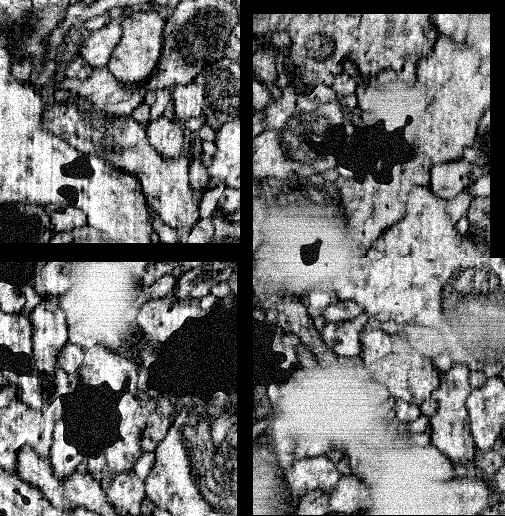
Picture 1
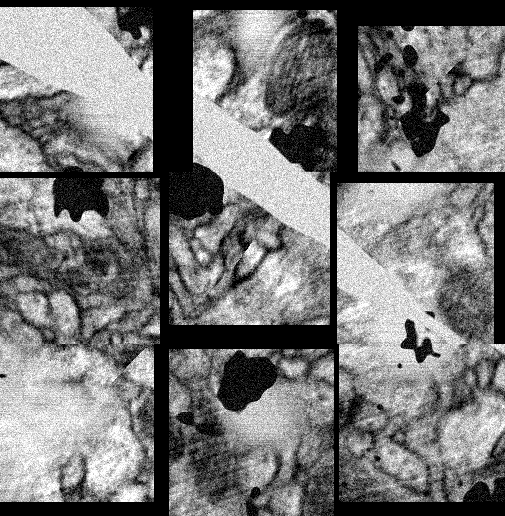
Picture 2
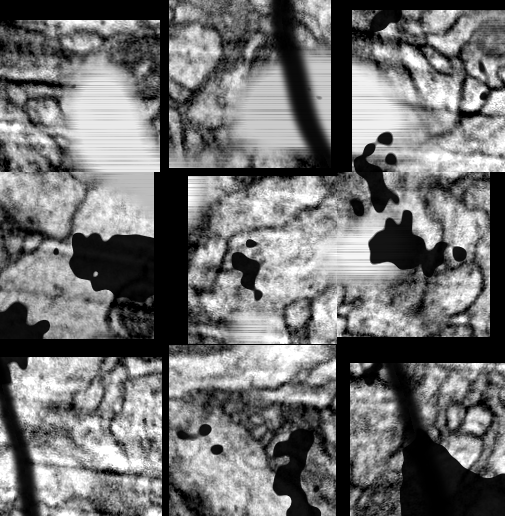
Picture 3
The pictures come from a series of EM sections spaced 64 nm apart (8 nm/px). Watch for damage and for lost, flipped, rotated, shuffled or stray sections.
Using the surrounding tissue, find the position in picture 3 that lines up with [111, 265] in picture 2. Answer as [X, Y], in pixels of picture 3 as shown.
[143, 64]

